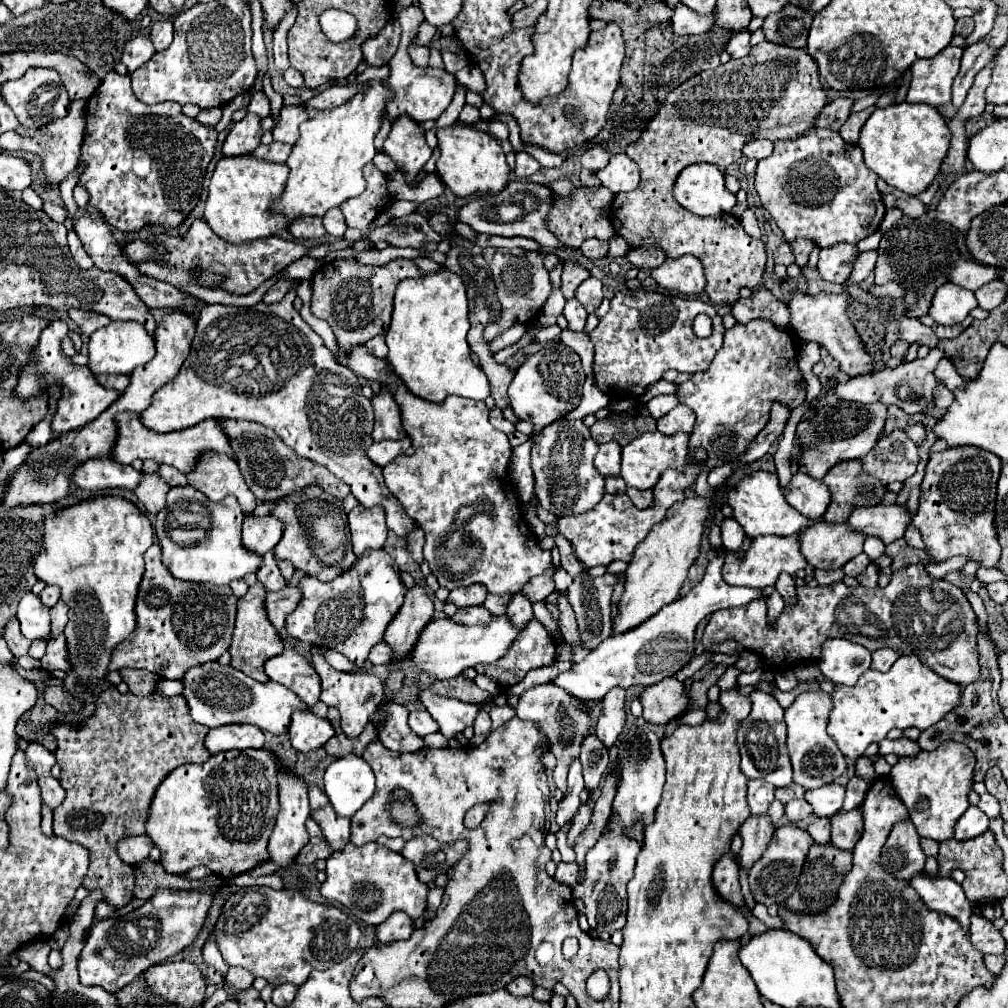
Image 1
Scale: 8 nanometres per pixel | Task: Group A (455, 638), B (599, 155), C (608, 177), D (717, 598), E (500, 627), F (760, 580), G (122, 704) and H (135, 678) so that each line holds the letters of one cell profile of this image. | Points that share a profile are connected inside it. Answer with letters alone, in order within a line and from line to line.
A E
B
C
D
F
G
H

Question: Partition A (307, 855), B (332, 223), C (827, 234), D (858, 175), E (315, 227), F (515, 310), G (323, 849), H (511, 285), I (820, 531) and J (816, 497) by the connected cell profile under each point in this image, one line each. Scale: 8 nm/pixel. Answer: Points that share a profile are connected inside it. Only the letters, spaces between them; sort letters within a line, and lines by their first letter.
A G
B
C D
E
F H
I
J

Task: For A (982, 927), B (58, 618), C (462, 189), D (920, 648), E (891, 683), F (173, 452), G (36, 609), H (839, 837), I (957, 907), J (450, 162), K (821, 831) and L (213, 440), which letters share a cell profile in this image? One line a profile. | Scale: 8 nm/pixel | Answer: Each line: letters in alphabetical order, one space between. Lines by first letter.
A
B
C J
D
E
F L
G
H
I
K

